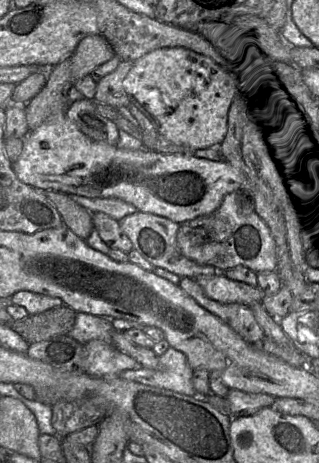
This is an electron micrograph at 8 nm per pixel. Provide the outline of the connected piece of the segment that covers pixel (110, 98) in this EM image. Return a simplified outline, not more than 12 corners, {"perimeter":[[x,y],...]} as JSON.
{"perimeter":[[122,60],[97,82],[94,101],[116,109],[130,102],[122,84],[132,62]]}

